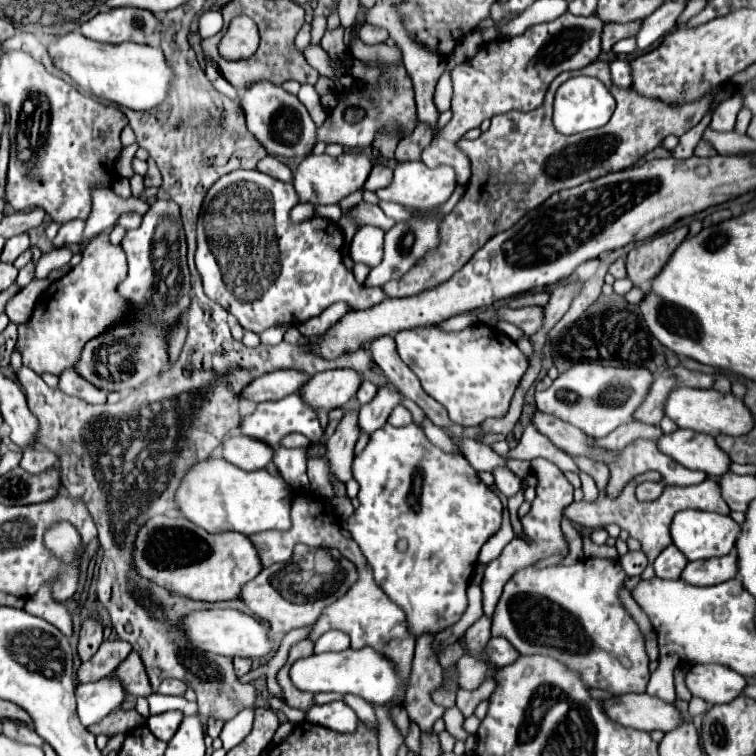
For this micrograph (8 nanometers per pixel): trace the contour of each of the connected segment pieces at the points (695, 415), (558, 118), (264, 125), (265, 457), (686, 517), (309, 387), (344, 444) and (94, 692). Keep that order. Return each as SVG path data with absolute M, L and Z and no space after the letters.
M678 388L674 390L666 400L666 416L672 418L680 428L690 428L702 434L718 436L742 436L754 428L754 416L750 416L750 410L742 404L740 398L734 394L722 394L716 390L696 390L696 388Z
M576 76L564 82L554 98L552 121L556 130L564 135L582 133L604 126L614 112L614 98L608 88L590 76Z
M258 82L242 94L240 102L246 112L248 130L266 148L268 154L284 158L302 158L312 152L316 144L316 124L312 122L306 106L296 96L270 82Z
M228 436L222 444L222 458L242 470L262 470L272 460L272 448L248 436Z
M682 510L672 520L672 540L678 546L682 554L686 554L688 560L704 560L714 556L726 556L740 534L740 526L730 518L714 512L702 512L702 510Z
M328 370L312 376L298 392L314 410L334 410L346 406L362 384L362 376L354 370Z
M346 410L336 432L326 440L326 460L330 462L330 478L348 482L352 478L354 446L362 430L358 428L358 410Z
M114 674L92 682L92 684L78 684L76 686L76 700L78 700L78 716L84 726L98 724L104 716L112 710L120 708L126 700L126 690L118 682Z

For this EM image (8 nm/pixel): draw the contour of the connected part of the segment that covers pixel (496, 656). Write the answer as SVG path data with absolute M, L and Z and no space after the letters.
M492 638L488 642L488 648L486 648L488 656L490 656L490 662L496 664L498 668L506 666L506 664L512 664L520 654L514 650L512 644L508 644L508 640L504 638Z

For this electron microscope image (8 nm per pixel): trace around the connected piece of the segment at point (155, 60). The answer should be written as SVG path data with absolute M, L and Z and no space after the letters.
M70 32L50 42L48 56L52 64L66 72L78 86L90 90L98 98L110 100L132 110L148 110L162 104L172 76L172 70L168 68L160 48L134 42L102 44L88 40L80 32Z

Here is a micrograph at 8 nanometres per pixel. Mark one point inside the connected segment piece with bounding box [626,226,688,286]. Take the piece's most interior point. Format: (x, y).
(644, 262)

